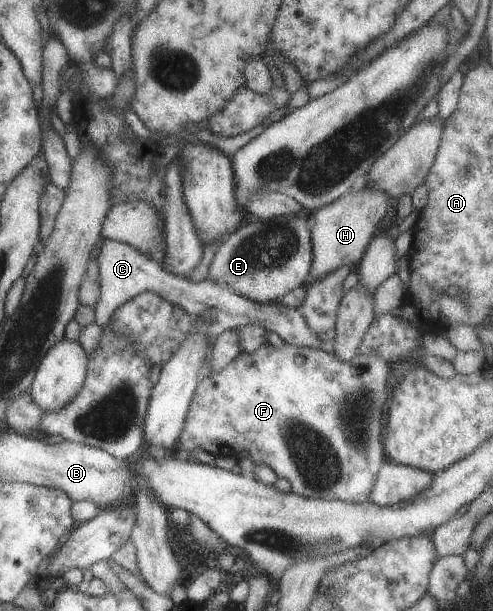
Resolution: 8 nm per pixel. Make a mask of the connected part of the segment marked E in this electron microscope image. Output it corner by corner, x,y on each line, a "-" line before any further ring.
307,214
285,216
283,219
258,220
247,219
231,235
228,235
220,244
211,259
207,279
219,286
226,286
237,296
248,301
267,304
283,297
289,291
300,287
309,277
311,267
311,235

